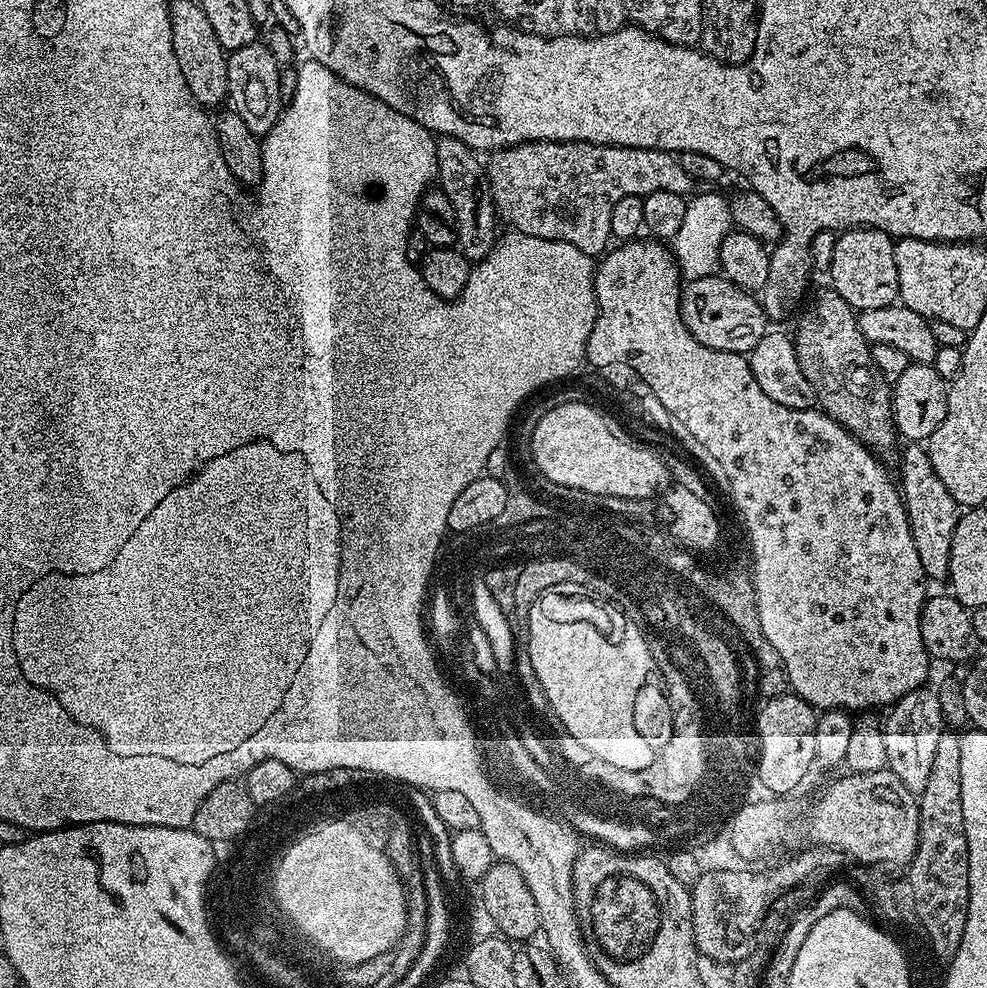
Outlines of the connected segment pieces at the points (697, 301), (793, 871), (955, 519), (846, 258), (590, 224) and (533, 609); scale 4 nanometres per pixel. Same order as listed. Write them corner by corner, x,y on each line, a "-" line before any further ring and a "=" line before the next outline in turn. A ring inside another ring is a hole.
720,274
689,280
683,285
680,317
684,319
686,330
690,330
690,334
694,334
698,342
702,342
702,346
710,346
710,350
723,352
751,352
770,328
763,303
753,293
737,284
731,284
=
809,845
787,857
784,864
772,869
737,868
738,870
701,871
690,888
692,929
697,953
732,966
752,951
750,937
755,937
771,903
794,887
823,883
826,872
834,872
846,863
843,853
830,847
=
912,442
907,445
908,449
900,456
900,480
898,476
898,488
902,493
904,508
908,512
908,525
914,538
914,547
918,550
918,559
922,561
922,570
929,581
948,579
948,567
950,566
950,542
954,538
954,530
958,526
962,515
961,505
957,504
956,499
942,486
938,474
930,466
927,447
919,443
=
850,228
847,232
839,233
834,242
834,262
830,262
826,272
827,275
832,275
830,287
851,308
860,312
878,310
899,301
898,262
894,262
894,240
877,228
=
531,140
499,149
487,157
486,171
496,215
503,223
505,220
509,224
508,228
513,233
569,243
593,258
599,257
609,247
612,240
610,217
620,199
627,196
646,197
658,190
670,190
670,194
687,197
694,188
690,174
682,170
679,159
671,152
577,140
=
549,590
543,592
529,608
529,654
526,657
527,667
532,668
534,675
540,683
540,688
545,692
546,698
552,707
551,715
561,720
563,731
591,754
597,755
602,762
610,762
610,766
618,766
622,770
642,770
651,763
657,762
664,743
672,733
672,712
665,695
665,687
661,681
660,672
656,668
655,660
650,656
650,650
646,650
641,643
638,630
632,628
623,612
615,606
609,606
599,599
587,600
584,596
567,596
564,590

